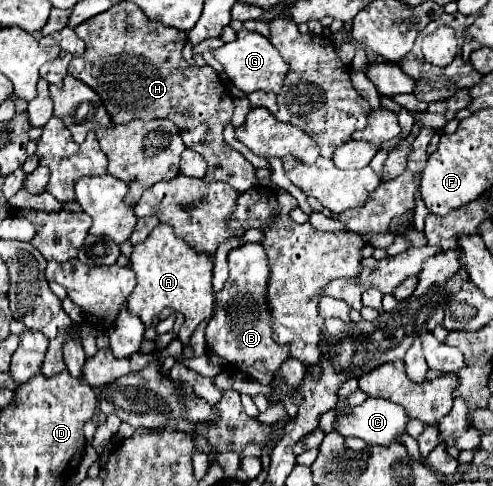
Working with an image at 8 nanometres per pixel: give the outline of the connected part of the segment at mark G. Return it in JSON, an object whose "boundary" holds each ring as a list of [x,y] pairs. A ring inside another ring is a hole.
{"boundary":[[[248,29],[238,31],[236,41],[230,41],[230,43],[222,45],[220,49],[216,49],[214,51],[214,57],[224,67],[228,79],[240,91],[244,91],[246,95],[252,93],[252,91],[258,91],[258,89],[272,91],[272,93],[278,95],[280,89],[282,89],[284,77],[288,73],[288,63],[280,57],[280,53],[272,47],[272,43],[264,35],[254,33],[254,31],[248,31]]]}

